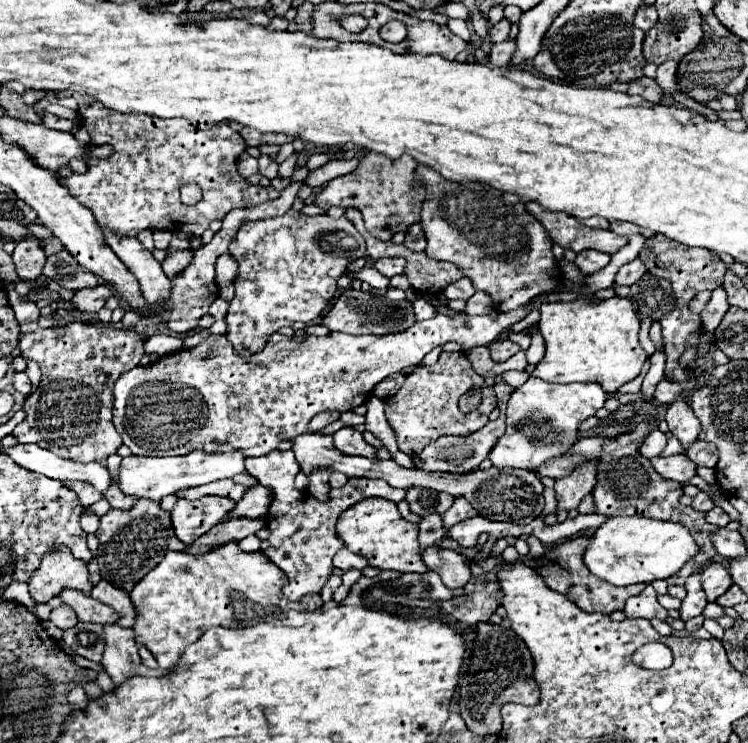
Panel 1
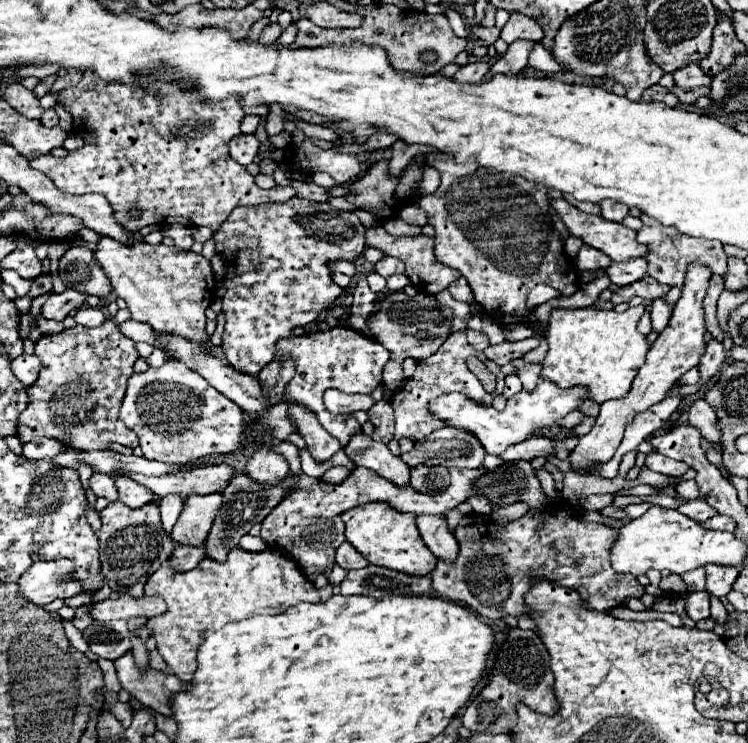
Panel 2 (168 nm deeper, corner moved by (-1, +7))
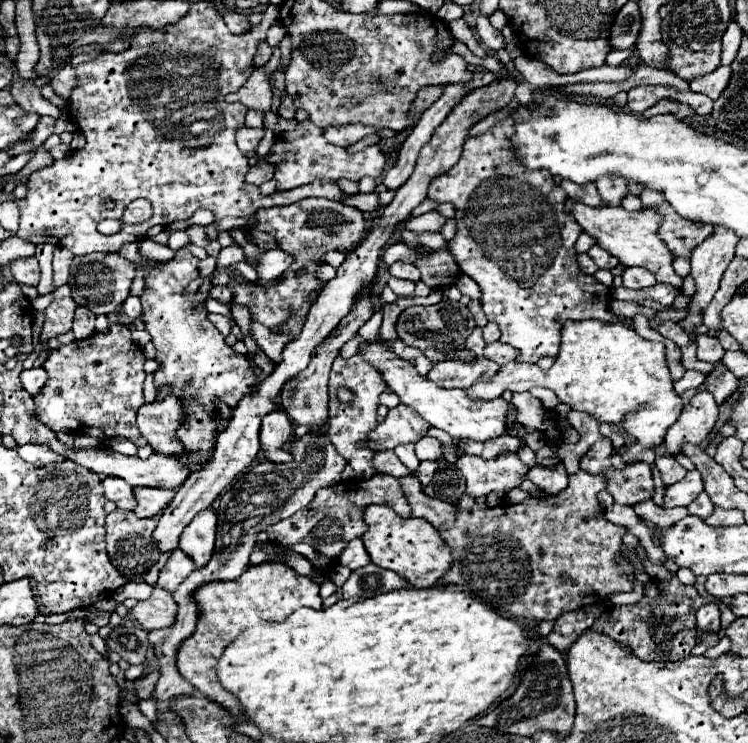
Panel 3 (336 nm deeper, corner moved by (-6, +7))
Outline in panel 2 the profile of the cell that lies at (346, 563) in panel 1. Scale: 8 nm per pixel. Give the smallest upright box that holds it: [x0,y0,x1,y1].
[337,541,369,569]

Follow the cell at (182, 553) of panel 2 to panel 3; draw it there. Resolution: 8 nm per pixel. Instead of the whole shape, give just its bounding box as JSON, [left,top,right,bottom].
[158,549,196,593]

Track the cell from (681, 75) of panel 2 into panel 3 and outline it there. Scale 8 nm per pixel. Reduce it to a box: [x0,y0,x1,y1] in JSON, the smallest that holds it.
[690,67,732,99]

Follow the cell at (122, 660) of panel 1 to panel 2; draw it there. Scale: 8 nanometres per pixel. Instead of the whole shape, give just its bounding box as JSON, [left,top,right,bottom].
[115,653,187,717]

